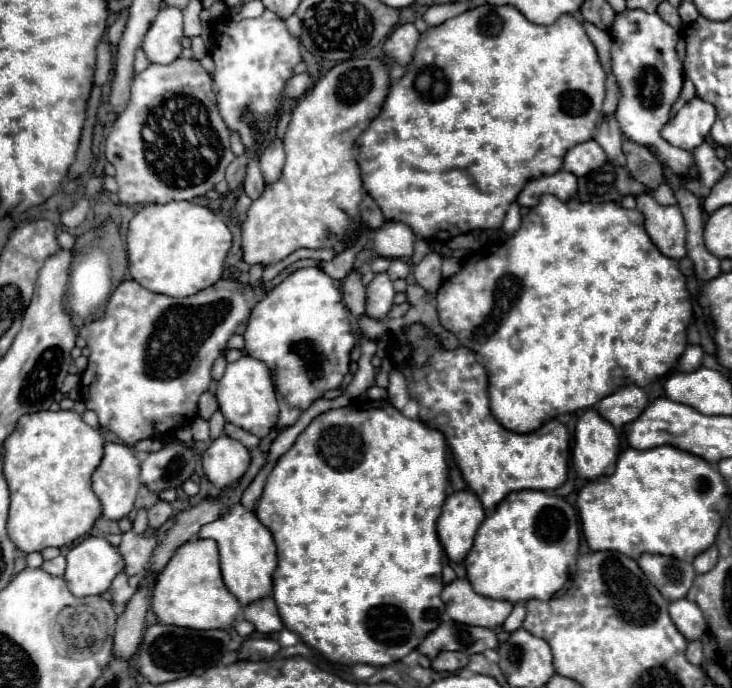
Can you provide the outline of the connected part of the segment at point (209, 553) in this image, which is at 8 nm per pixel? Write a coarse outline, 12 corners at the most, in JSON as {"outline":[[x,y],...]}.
{"outline":[[212,539],[186,541],[158,575],[164,625],[226,629],[242,611]]}

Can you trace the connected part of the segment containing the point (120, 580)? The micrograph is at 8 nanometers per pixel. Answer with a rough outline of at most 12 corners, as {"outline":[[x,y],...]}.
{"outline":[[122,571],[110,585],[114,603],[128,603],[134,589]]}

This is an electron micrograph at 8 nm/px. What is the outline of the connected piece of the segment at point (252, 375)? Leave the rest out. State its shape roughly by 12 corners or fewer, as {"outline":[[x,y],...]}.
{"outline":[[248,355],[218,381],[220,411],[258,437],[276,427],[270,371]]}

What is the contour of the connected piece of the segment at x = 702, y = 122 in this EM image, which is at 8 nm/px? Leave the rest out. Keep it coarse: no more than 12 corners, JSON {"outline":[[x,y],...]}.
{"outline":[[694,97],[664,125],[662,137],[692,151],[704,143],[714,105]]}

